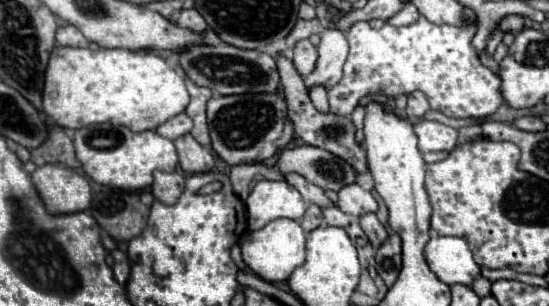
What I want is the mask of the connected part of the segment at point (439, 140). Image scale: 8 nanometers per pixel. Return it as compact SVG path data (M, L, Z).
M419 119L415 123L415 133L419 137L419 151L453 151L457 145L457 131L439 121Z

